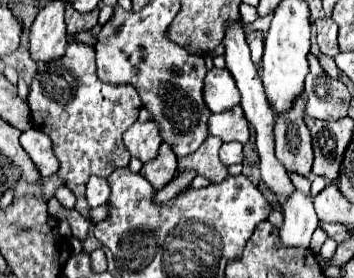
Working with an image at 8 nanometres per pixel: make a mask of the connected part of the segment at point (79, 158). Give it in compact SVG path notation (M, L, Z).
M70 43L66 47L64 57L58 61L42 63L38 67L36 77L30 83L28 103L32 109L32 123L36 129L44 131L52 139L52 147L56 157L60 159L58 177L64 181L72 181L84 185L90 175L108 177L110 171L118 167L128 167L130 153L122 141L122 133L138 119L138 111L142 107L140 95L132 85L110 85L98 79L96 63L94 63L94 47L88 43Z

